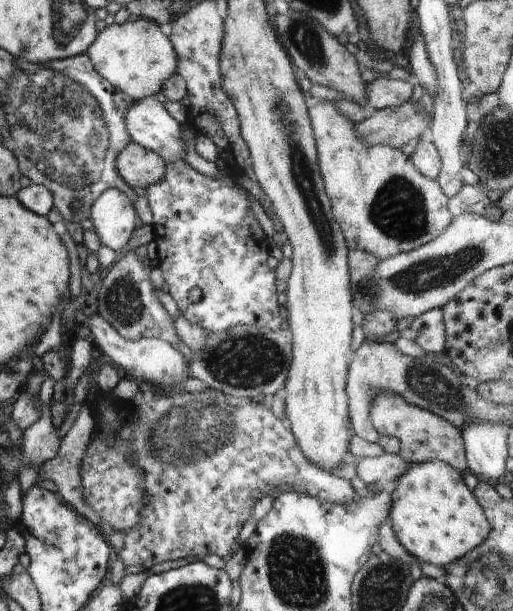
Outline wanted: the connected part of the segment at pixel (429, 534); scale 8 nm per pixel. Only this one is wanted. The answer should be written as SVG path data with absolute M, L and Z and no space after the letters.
M442 461L413 464L395 481L389 521L398 542L418 563L446 567L480 547L492 527L473 493L465 485L464 474Z

